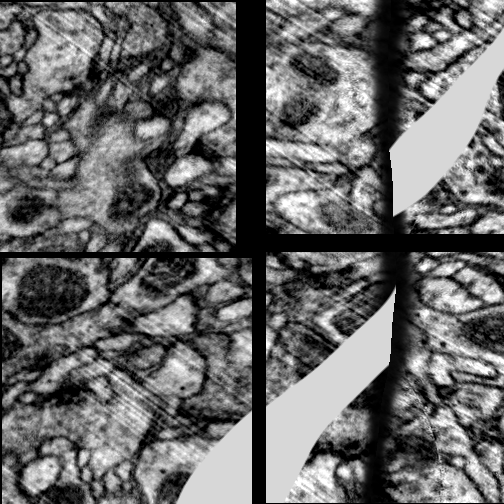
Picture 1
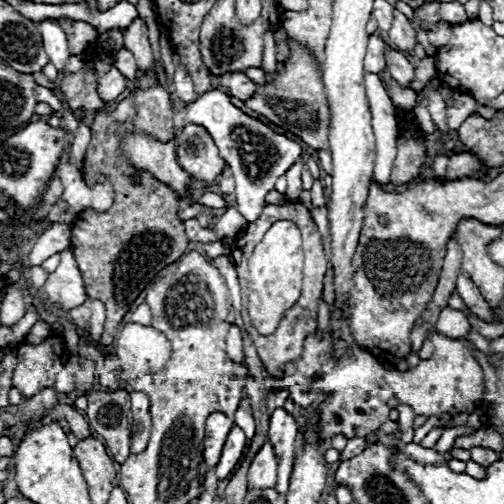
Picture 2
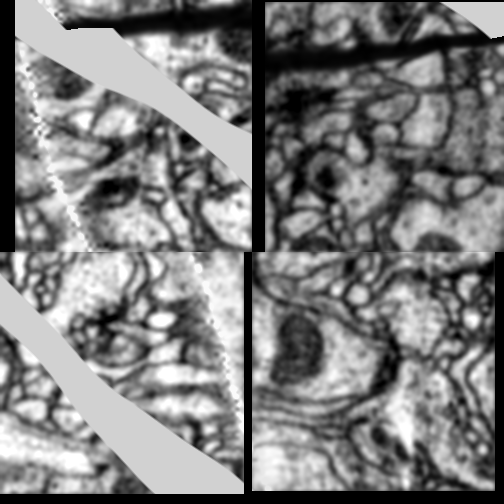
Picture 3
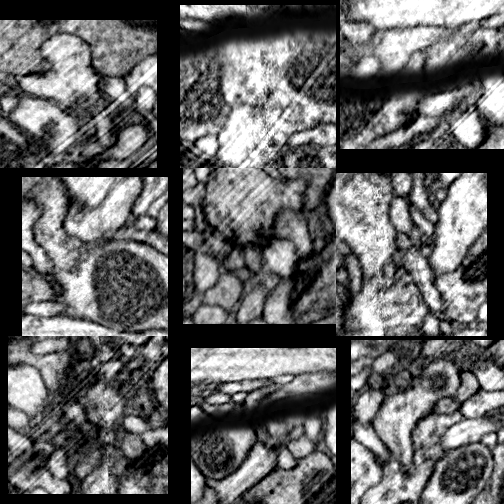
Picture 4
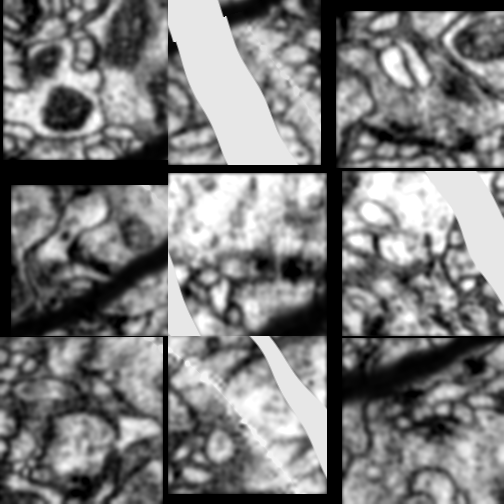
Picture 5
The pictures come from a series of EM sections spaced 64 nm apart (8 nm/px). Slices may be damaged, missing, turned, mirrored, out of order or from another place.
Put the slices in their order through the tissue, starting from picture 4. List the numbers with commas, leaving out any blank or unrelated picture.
4, 2, 3, 1, 5

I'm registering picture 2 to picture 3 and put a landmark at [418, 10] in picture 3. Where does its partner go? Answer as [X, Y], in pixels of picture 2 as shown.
[299, 136]

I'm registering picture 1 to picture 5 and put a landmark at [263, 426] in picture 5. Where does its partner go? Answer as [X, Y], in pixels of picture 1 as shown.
[272, 4]

